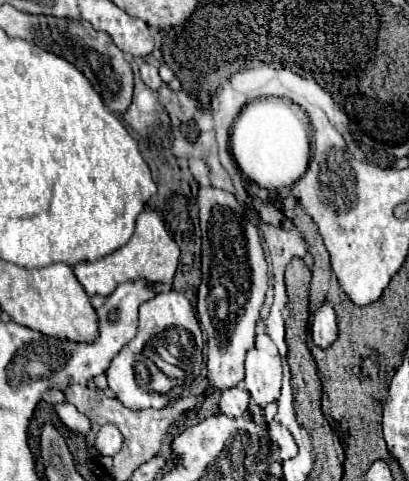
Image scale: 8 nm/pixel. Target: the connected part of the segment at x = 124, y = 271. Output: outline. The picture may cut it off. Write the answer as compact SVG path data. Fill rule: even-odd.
M145 210L145 212L139 214L135 234L131 236L131 240L125 246L121 246L119 250L115 250L113 254L97 260L97 262L81 262L73 268L73 272L79 280L79 284L85 288L87 296L107 298L123 282L145 280L153 286L155 284L169 284L175 276L177 264L179 264L179 246L177 246L177 242L165 230L161 218L155 212Z

